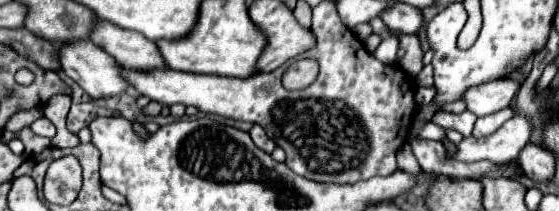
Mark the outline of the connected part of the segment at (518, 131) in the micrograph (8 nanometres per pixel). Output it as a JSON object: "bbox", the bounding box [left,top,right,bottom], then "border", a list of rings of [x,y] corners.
{"bbox":[447,114,531,166],"border":[[[515,114],[509,122],[505,122],[497,132],[485,138],[463,138],[457,144],[457,152],[447,152],[449,156],[461,160],[461,162],[477,162],[477,160],[489,160],[497,166],[505,166],[511,160],[517,158],[517,154],[523,150],[523,146],[531,138],[531,120],[523,114]]]}

